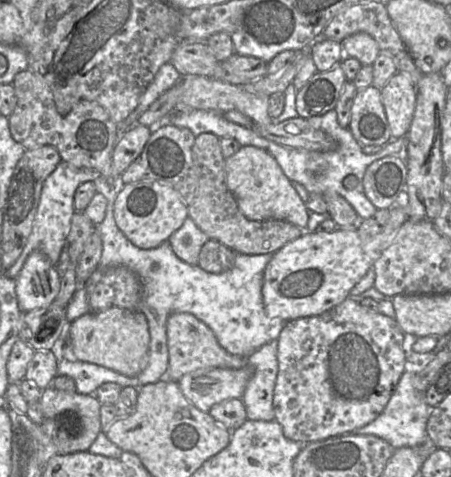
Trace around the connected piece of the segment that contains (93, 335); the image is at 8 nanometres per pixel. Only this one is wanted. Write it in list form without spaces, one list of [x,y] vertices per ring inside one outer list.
[[[119,307],[88,312],[69,324],[66,344],[79,361],[101,365],[125,376],[134,377],[148,364],[150,334],[147,318],[140,310]]]

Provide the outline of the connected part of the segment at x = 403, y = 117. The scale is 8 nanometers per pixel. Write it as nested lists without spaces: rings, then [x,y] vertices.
[[[401,72],[390,77],[381,89],[381,99],[392,137],[406,137],[413,119],[416,98],[415,84]]]

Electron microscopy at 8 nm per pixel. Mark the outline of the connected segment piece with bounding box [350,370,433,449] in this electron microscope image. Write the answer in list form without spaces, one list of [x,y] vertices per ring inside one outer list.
[[[405,371],[399,378],[387,405],[372,422],[352,431],[353,435],[375,435],[386,440],[394,449],[415,447],[430,439],[427,433],[427,422],[433,407],[427,403],[425,391],[418,391],[413,386],[416,373]]]

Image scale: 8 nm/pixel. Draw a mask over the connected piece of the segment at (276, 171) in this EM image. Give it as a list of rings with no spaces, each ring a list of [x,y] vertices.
[[[241,146],[232,156],[225,159],[225,175],[228,189],[235,197],[242,214],[250,220],[281,219],[305,228],[309,219],[306,204],[284,174],[276,159],[266,150],[255,146]]]

